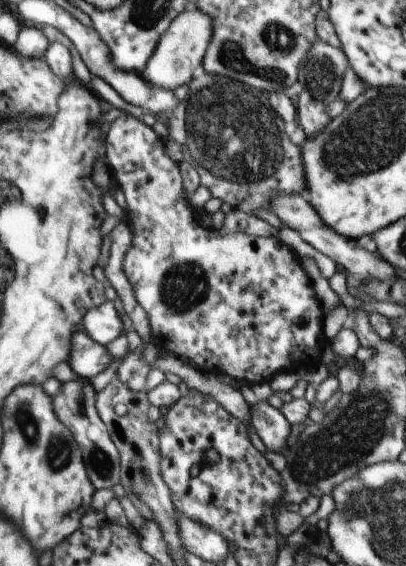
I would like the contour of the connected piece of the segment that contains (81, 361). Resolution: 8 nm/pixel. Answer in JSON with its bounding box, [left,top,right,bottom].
[70,332,113,379]

